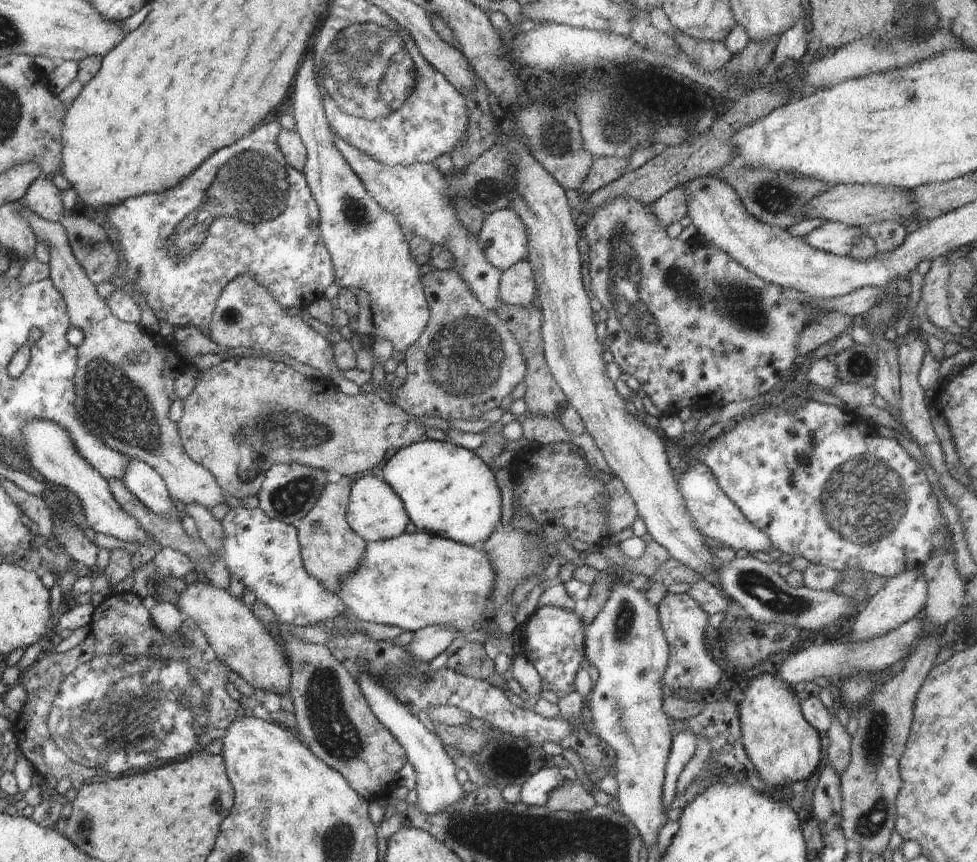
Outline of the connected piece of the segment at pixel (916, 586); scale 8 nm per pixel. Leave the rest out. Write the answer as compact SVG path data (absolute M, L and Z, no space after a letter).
M910 569L895 577L888 577L885 587L873 597L868 598L860 610L850 632L848 642L852 645L866 640L875 639L900 628L905 622L920 616L924 612L927 601L927 582L921 578L922 570Z

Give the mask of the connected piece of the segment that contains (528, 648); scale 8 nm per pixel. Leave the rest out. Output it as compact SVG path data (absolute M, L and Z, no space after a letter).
M544 607L536 610L523 630L523 655L532 662L542 677L543 690L555 692L560 699L576 690L574 678L585 655L585 624L578 609L571 611L558 607Z

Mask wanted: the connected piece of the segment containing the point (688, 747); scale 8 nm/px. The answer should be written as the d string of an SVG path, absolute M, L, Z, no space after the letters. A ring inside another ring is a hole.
M681 730L672 738L672 746L666 760L666 776L662 784L662 809L669 812L675 799L677 780L696 748L696 736L690 730Z

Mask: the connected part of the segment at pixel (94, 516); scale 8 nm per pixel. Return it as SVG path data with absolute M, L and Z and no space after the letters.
M40 419L31 420L23 428L23 437L31 466L45 478L49 485L60 484L78 496L90 528L97 533L102 532L102 534L114 536L118 540L137 544L138 548L150 546L156 552L164 548L152 533L142 528L134 515L128 514L128 511L125 511L116 502L114 495L110 492L108 480L102 477L88 461L79 456L70 434L61 429L59 424Z

